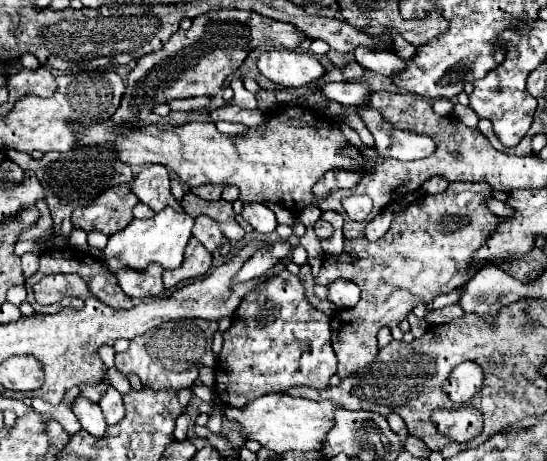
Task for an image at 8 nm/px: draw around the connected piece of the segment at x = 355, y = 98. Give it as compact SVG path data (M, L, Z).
M330 82L322 84L320 92L326 102L338 102L342 106L360 106L370 98L368 86L362 82Z

